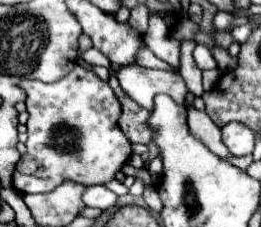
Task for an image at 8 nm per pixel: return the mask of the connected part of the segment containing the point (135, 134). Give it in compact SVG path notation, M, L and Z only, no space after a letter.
M110 67L110 87L114 89L120 105L122 105L122 115L118 119L118 125L122 133L126 133L128 141L132 143L142 143L148 145L152 139L152 131L146 127L148 119L148 109L142 109L138 103L134 103L126 93L122 93L122 87L118 85L118 79L114 77L114 67Z

